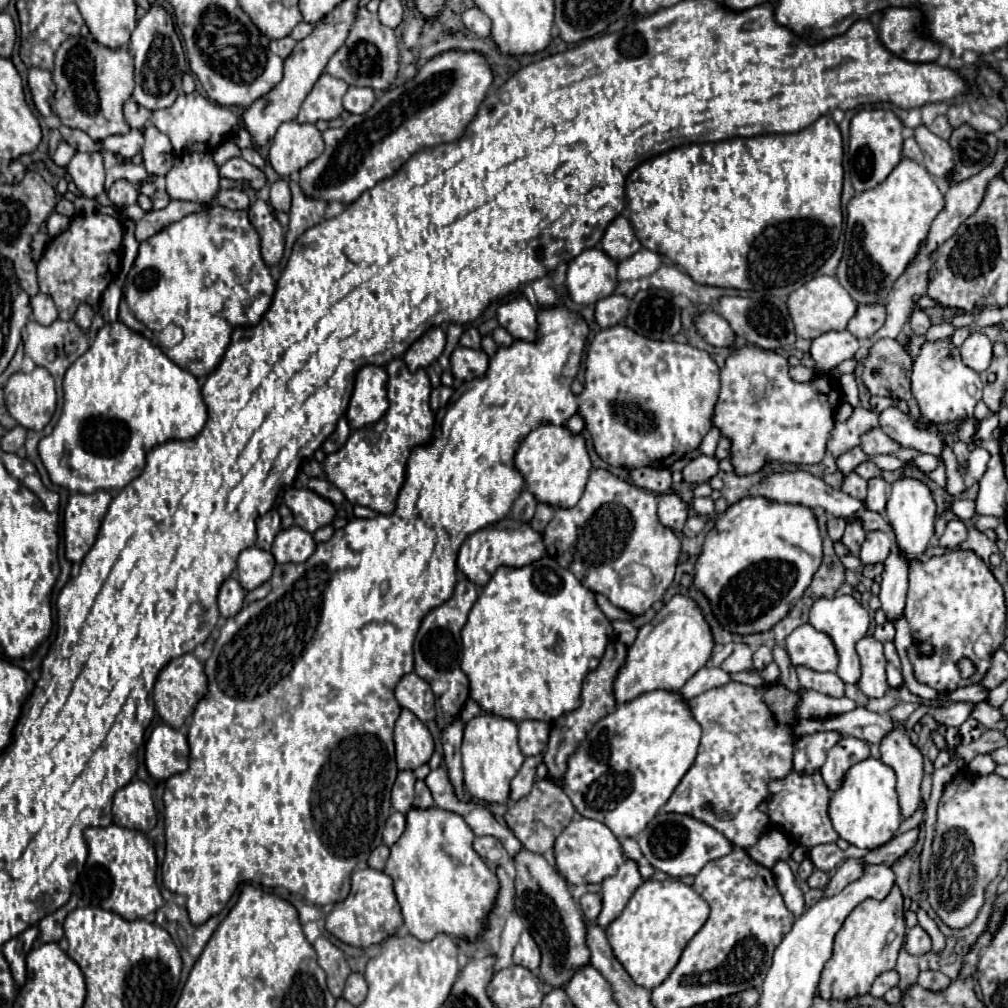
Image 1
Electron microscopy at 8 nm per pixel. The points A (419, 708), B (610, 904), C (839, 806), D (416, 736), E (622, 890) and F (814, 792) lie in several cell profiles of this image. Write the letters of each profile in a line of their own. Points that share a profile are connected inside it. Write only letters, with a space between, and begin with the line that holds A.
A
B E
C
D
F

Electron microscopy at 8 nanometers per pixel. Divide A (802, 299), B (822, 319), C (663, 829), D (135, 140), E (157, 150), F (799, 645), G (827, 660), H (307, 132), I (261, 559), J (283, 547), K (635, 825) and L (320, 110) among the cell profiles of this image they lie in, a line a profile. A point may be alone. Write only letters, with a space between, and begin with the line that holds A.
A B
C
D
E
F G
H
I
J
K
L

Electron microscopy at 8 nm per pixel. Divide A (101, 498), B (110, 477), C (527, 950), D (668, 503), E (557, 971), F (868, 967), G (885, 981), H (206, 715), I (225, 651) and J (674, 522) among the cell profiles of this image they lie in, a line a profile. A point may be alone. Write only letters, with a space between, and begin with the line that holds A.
A
B
C
D J
E
F
G
H I

